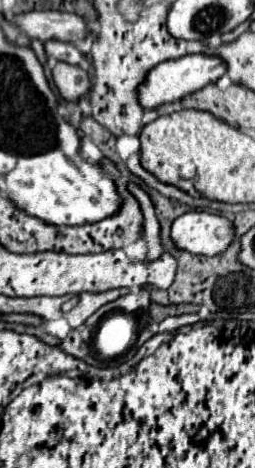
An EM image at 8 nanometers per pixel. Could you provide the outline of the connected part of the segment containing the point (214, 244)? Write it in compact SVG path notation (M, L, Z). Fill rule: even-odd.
M190 211L172 223L170 239L176 249L212 257L230 245L234 239L234 225L216 213Z

